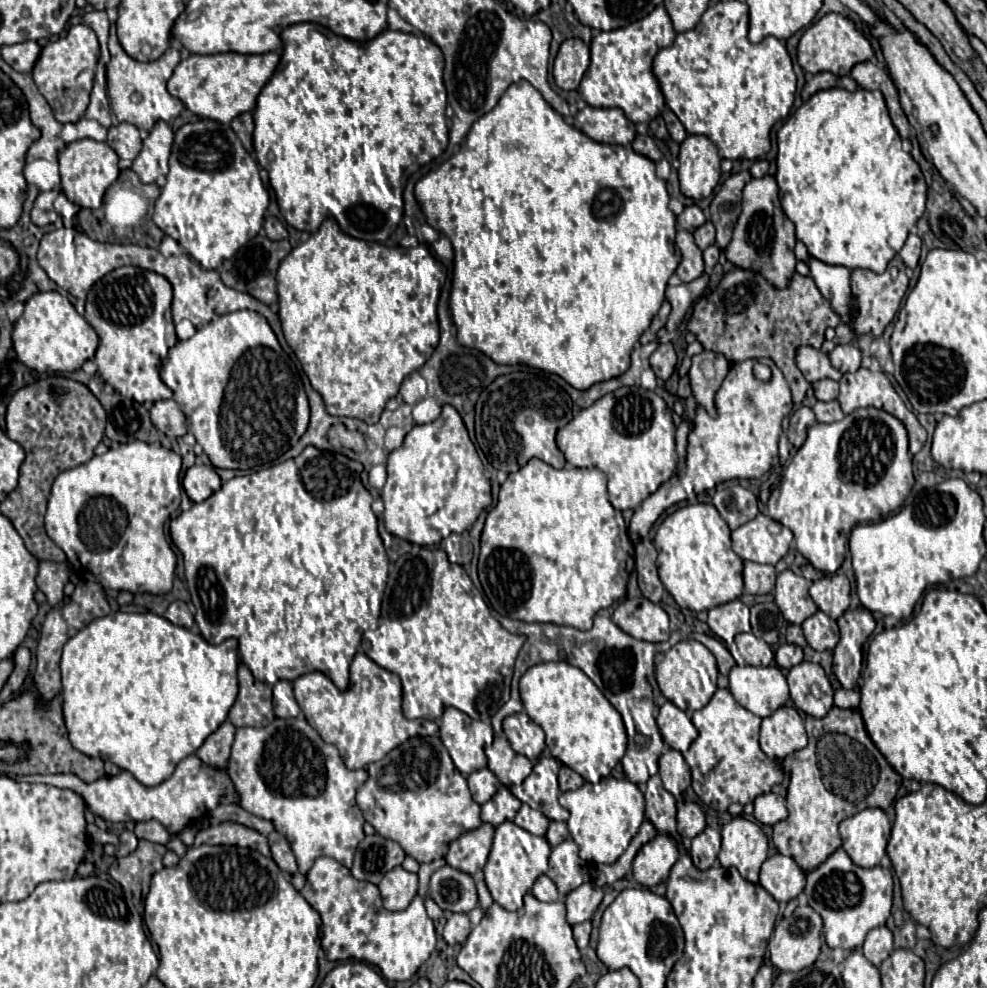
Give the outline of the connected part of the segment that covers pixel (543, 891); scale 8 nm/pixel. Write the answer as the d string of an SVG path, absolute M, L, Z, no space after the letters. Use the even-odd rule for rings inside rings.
M540 876L532 888L532 894L540 900L540 902L554 902L560 898L556 884L548 878L548 876Z

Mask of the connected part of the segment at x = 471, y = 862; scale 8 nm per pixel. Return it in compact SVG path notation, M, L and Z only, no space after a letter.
M482 824L478 830L466 832L450 844L446 854L446 864L474 876L480 872L488 860L494 838L494 826Z

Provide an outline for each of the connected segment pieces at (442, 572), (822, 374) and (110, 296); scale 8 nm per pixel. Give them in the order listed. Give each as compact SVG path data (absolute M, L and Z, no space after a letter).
M422 548L418 556L404 554L394 562L382 598L380 626L364 634L360 650L378 666L400 676L404 686L402 710L408 720L434 720L442 716L444 708L454 706L474 720L490 722L500 706L510 700L512 670L524 640L524 636L500 626L462 566L450 564L446 552L440 548Z
M810 346L798 348L796 364L798 364L798 368L804 374L804 378L810 384L814 384L818 380L824 380L824 378L830 378L830 380L840 380L842 378L842 374L832 368L828 356L824 352L820 352L820 350L810 348Z
M134 266L112 270L88 294L84 318L100 336L94 362L106 384L126 400L144 404L172 398L172 390L160 378L162 359L178 341L171 313L172 298L172 286L164 276Z

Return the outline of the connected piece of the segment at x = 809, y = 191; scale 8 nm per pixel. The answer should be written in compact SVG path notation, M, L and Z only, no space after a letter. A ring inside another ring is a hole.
M844 88L820 90L806 100L778 130L780 204L796 226L796 238L806 244L812 258L854 268L884 272L888 262L904 246L908 232L926 208L926 182L914 158L902 150L902 138L894 128L880 90L848 92Z

